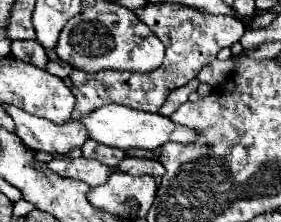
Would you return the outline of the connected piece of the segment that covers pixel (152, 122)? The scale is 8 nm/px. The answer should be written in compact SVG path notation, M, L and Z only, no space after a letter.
M106 104L106 106L98 108L98 110L82 114L78 118L78 122L88 130L90 140L96 140L100 144L120 148L120 150L128 150L128 148L154 150L154 148L162 146L164 142L192 142L196 138L196 134L192 130L188 130L188 128L184 128L180 124L174 124L166 116L134 110L134 108L120 106L120 104Z

